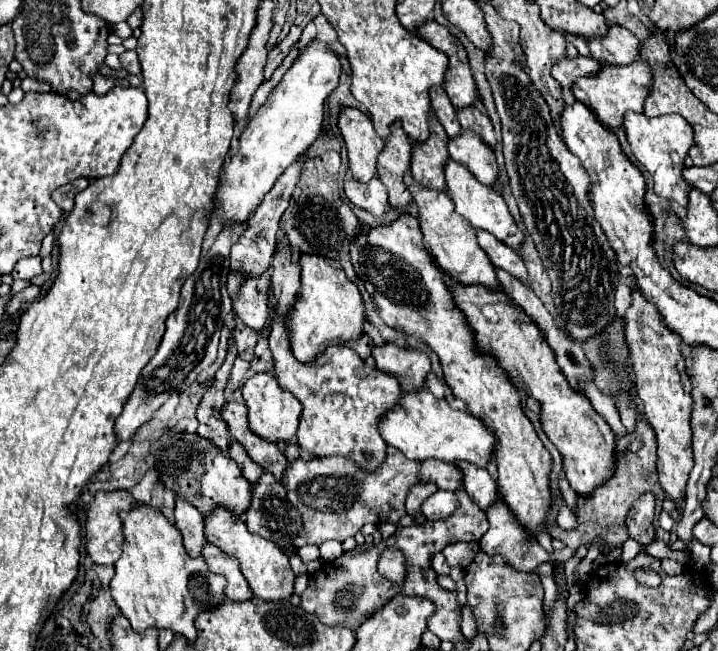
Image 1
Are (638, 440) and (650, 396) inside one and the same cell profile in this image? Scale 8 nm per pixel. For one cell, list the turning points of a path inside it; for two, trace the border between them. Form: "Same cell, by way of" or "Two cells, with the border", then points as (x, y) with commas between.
Two cells, with the border (635, 393), (640, 402), (640, 408), (643, 410), (643, 415), (651, 424), (656, 435), (656, 470), (660, 486), (667, 497)

